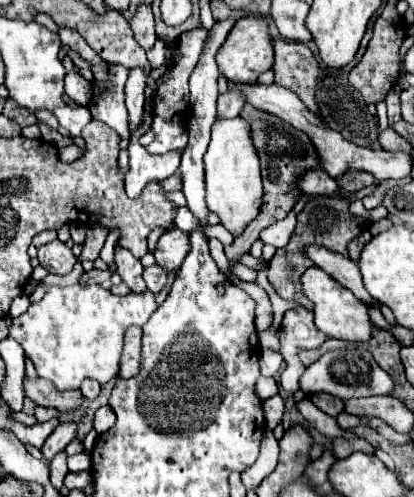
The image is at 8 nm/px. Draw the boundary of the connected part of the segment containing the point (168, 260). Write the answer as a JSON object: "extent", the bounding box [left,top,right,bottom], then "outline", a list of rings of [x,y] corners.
{"extent":[156,229,188,269],"outline":[[[168,229],[156,243],[156,263],[162,265],[164,269],[178,269],[182,259],[188,253],[188,233],[184,233],[179,229]]]}

